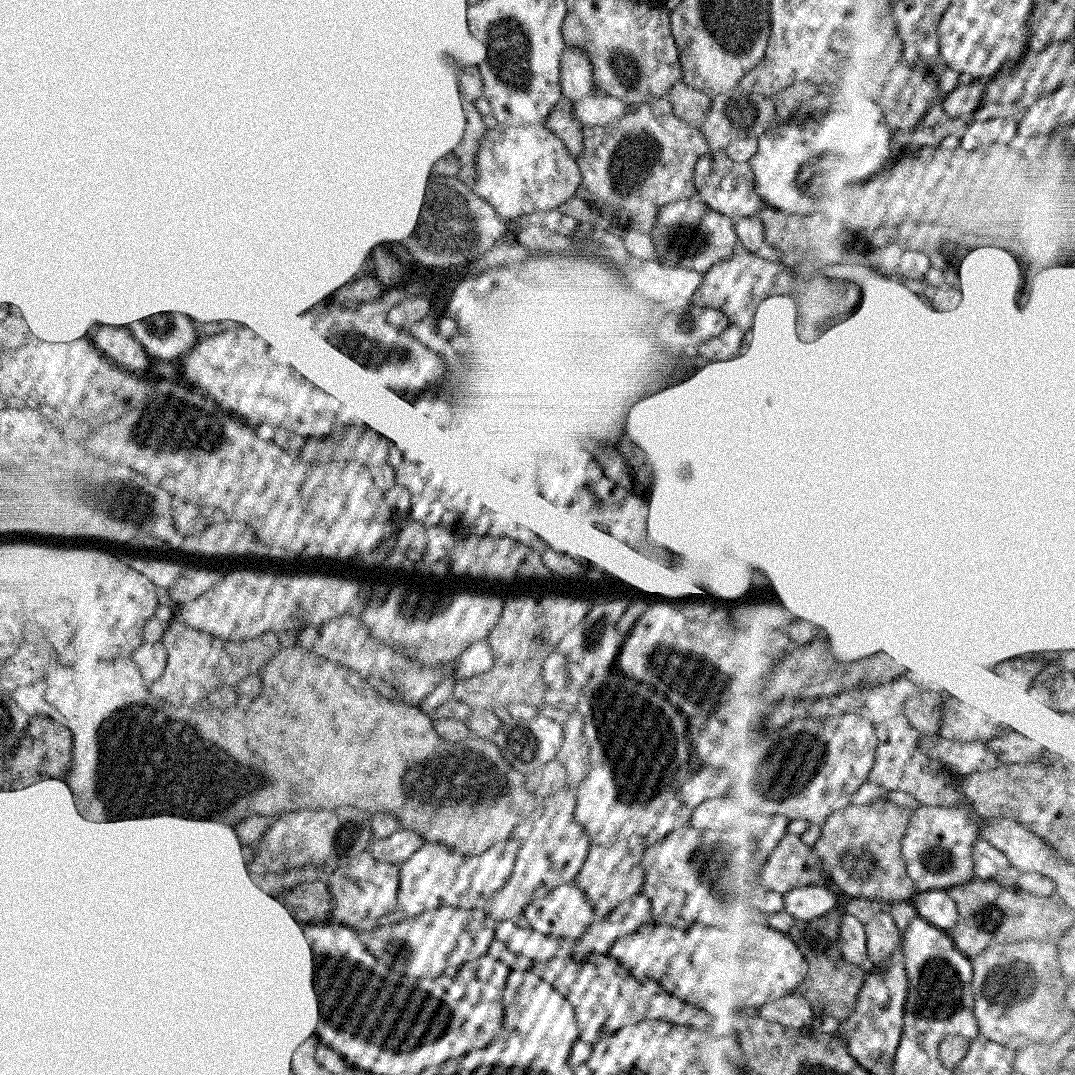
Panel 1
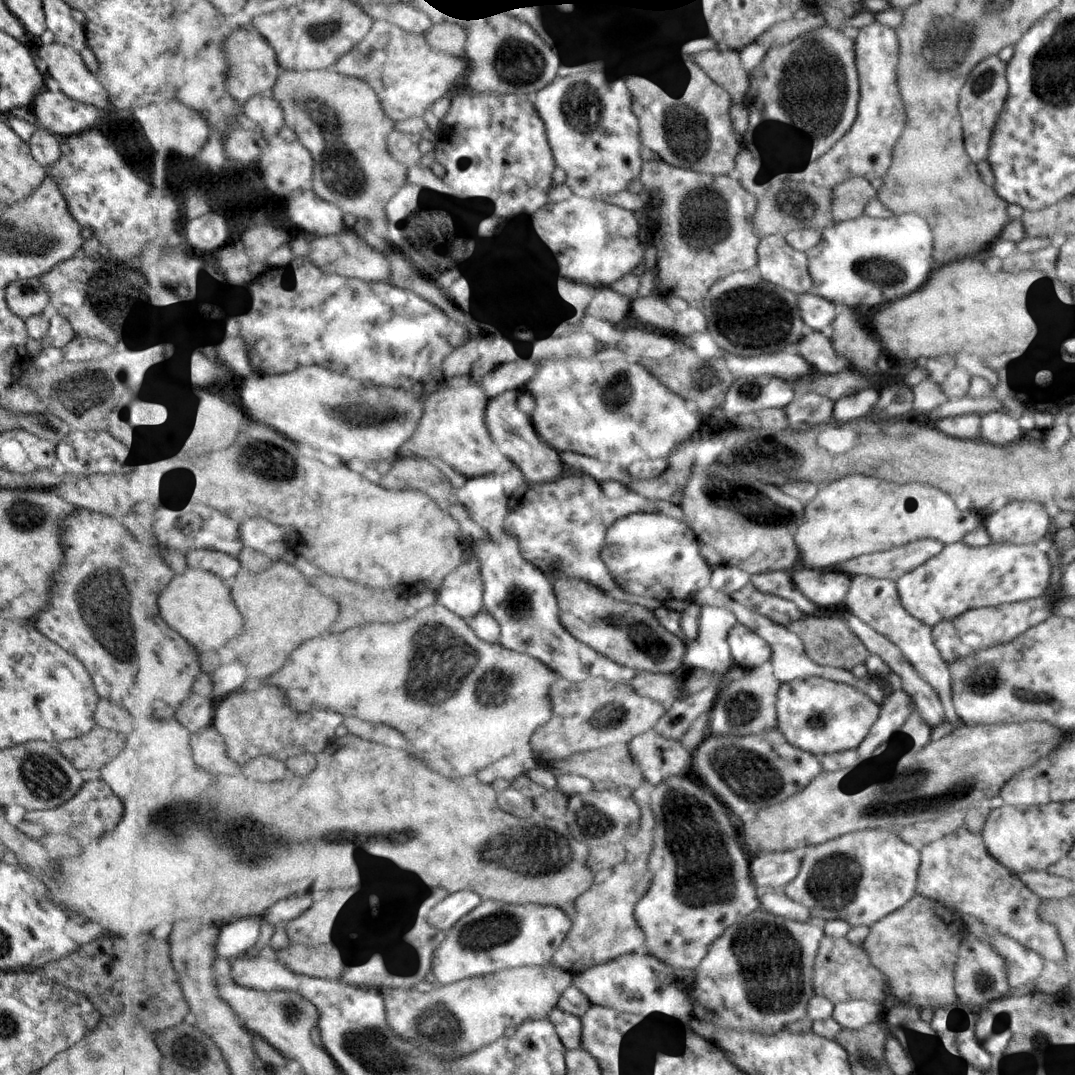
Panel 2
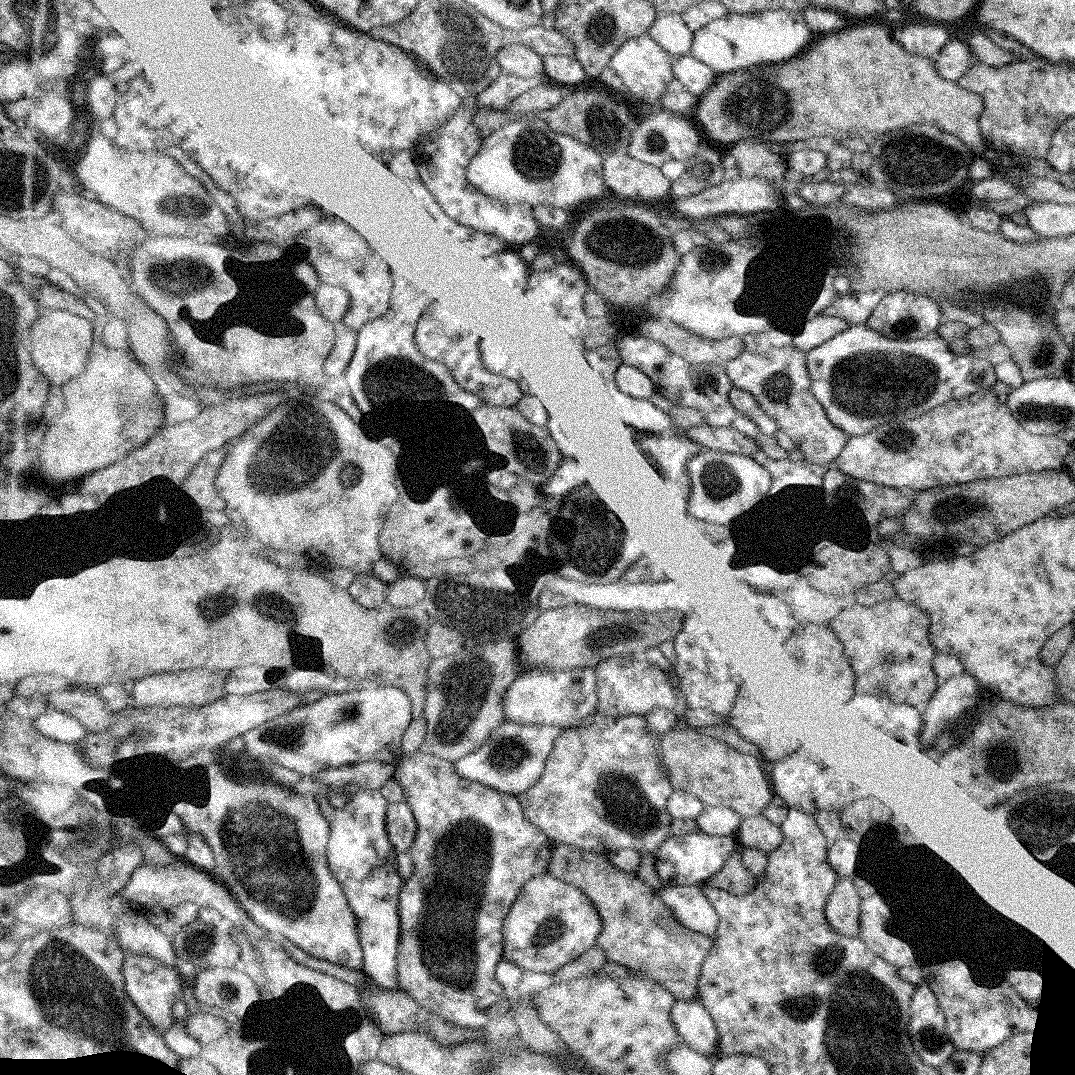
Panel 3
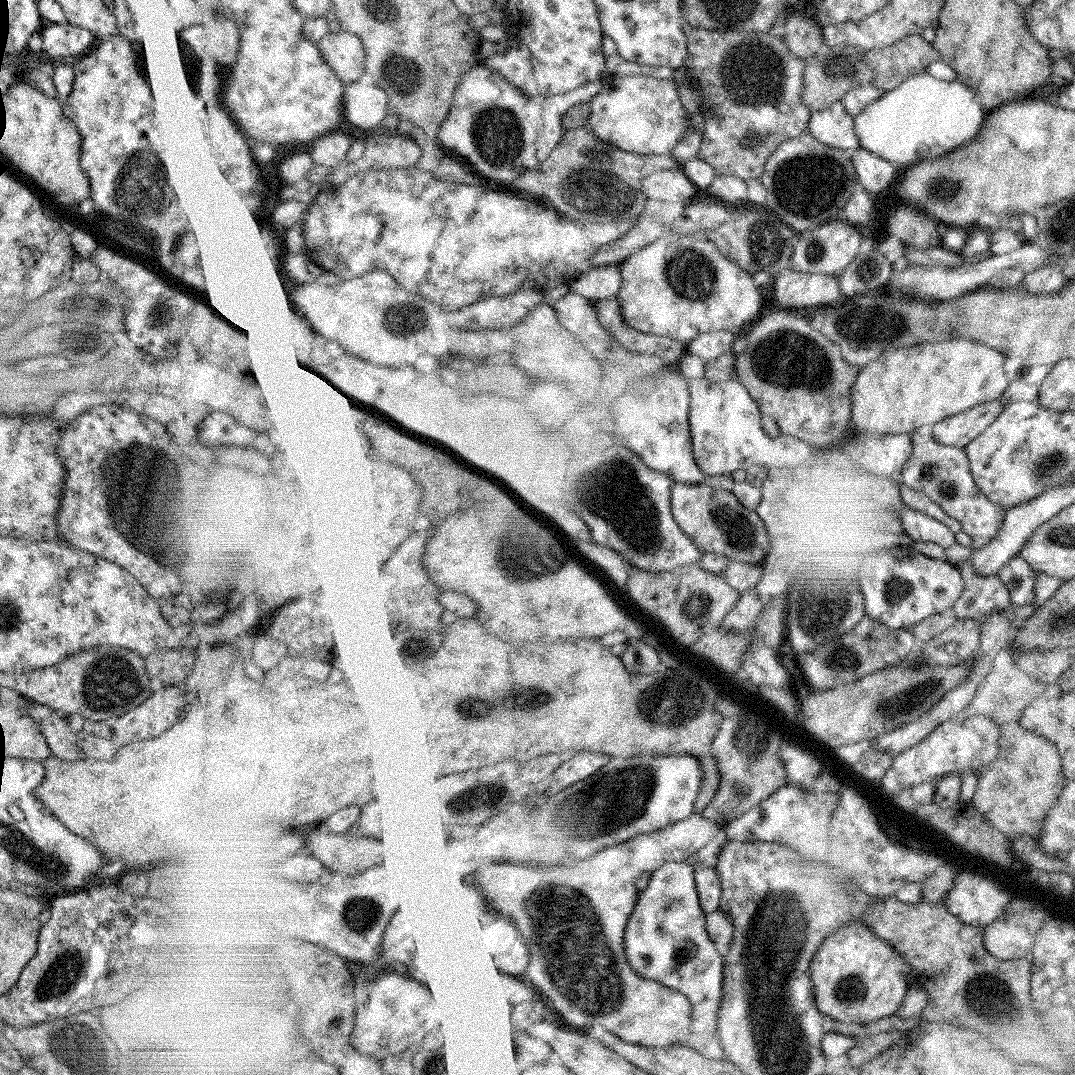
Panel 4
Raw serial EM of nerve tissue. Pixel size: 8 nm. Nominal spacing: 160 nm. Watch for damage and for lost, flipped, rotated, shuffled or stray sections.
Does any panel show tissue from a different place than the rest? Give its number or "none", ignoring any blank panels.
none

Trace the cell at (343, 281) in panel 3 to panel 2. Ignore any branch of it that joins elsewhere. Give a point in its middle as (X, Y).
(454, 430)

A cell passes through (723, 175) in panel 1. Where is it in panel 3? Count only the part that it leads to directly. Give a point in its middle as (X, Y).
(672, 33)

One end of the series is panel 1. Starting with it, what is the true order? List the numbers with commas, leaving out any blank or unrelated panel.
1, 2, 4, 3

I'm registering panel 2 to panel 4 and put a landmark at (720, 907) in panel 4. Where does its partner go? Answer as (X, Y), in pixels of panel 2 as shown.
(577, 1050)

